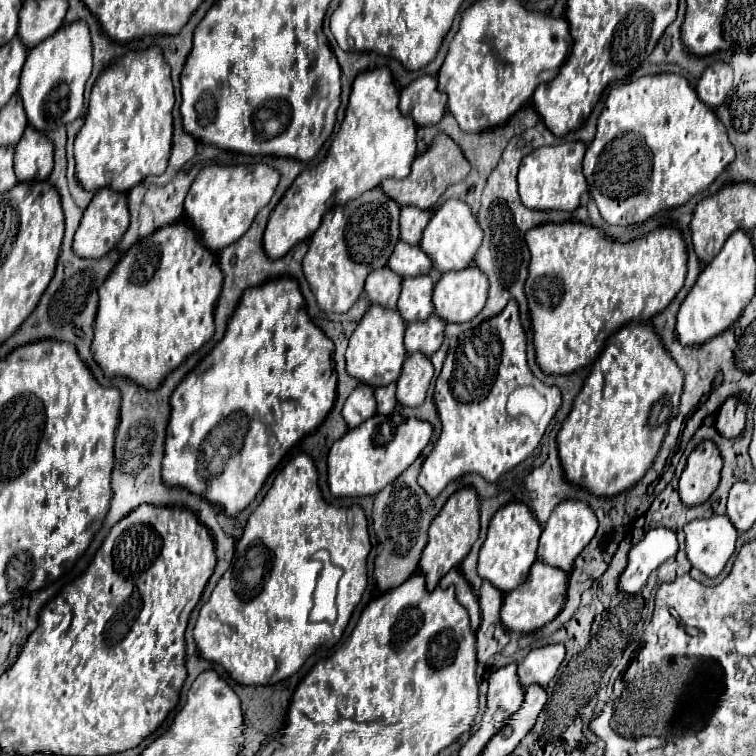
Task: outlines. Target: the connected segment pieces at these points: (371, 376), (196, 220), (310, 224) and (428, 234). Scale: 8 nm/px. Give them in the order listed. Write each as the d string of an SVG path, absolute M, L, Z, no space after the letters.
M371 305L349 339L349 347L345 351L347 373L359 383L365 383L371 387L381 387L397 381L403 361L407 357L407 351L403 345L403 333L405 333L405 323L397 311Z
M212 163L203 167L185 197L185 215L199 233L203 245L211 251L235 243L253 223L257 211L269 203L277 187L277 171L265 163L224 165Z
M387 67L365 71L355 77L345 119L327 151L327 157L293 181L267 221L263 249L269 259L281 259L293 245L309 239L317 231L325 211L331 207L361 197L365 191L379 187L387 177L403 179L409 175L417 151L417 125L413 125L409 117L401 115L397 105L399 89L395 87Z
M447 199L435 211L429 225L425 227L419 247L423 253L427 253L431 257L433 269L437 269L439 273L447 273L447 271L461 271L461 269L469 267L473 263L475 251L481 245L481 239L483 239L481 227L477 225L477 219L473 217L469 205L459 199Z

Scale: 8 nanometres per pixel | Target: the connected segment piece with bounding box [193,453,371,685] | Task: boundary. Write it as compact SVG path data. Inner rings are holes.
M307 453L297 455L277 473L265 499L251 513L245 533L237 541L233 565L219 579L209 601L199 611L193 637L201 657L223 665L229 677L241 685L273 685L277 681L291 677L293 673L299 671L299 667L317 647L333 647L341 639L343 629L367 585L365 559L369 551L371 543L363 509L357 505L345 509L325 503L317 485L317 469L313 465L313 459ZM319 549L329 549L331 561L343 569L337 599L339 615L333 625L309 621L309 611L313 607L315 577L319 575L317 561L311 561L311 557Z

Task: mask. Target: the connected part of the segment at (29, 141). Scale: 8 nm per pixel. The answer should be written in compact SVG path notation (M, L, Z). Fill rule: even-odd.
M29 127L15 147L15 173L19 183L45 181L53 169L53 147L43 133Z

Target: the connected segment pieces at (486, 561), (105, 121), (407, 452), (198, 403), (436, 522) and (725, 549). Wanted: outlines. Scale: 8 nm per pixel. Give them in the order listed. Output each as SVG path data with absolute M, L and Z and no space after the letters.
M513 501L503 505L491 519L487 539L479 551L477 573L481 579L489 581L503 593L517 589L529 577L529 569L537 559L537 541L541 537L541 525L535 521L531 509L521 503Z
M159 47L127 53L105 69L89 97L85 123L75 137L77 181L85 191L111 187L127 193L149 175L161 175L167 169L173 135L173 85L169 65Z
M399 411L385 417L373 415L355 429L349 429L329 449L327 481L331 495L333 497L377 495L417 459L417 455L429 443L431 435L433 427L427 421L415 417L403 417Z
M291 277L273 279L273 281L267 281L265 285L259 285L257 289L251 289L249 293L245 293L245 297L241 299L241 305L237 307L237 313L233 315L233 321L229 321L229 325L227 325L225 337L221 339L221 347L217 343L213 347L213 351L179 383L179 387L171 395L171 417L169 417L169 425L167 425L167 437L165 437L165 457L163 457L161 479L167 485L183 487L189 493L195 493L195 495L219 505L229 517L239 515L255 499L255 495L263 487L265 479L277 467L277 463L283 459L283 455L301 437L313 433L329 415L329 411L335 403L335 397L337 397L337 375L335 375L335 369L331 363L333 349L335 349L333 341L317 325L311 323L311 319L305 311L305 305L303 305L303 295L301 295L295 279L291 279Z
M465 487L465 489L455 491L447 499L447 503L439 511L439 515L431 521L429 541L427 541L427 545L421 553L421 561L419 561L419 569L425 575L429 591L433 591L437 587L437 583L441 581L441 577L445 573L449 573L453 567L457 567L465 559L465 555L469 553L469 549L477 541L477 537L479 537L479 497L473 487Z
M725 515L695 519L685 525L687 557L695 569L715 579L735 551L737 529Z

